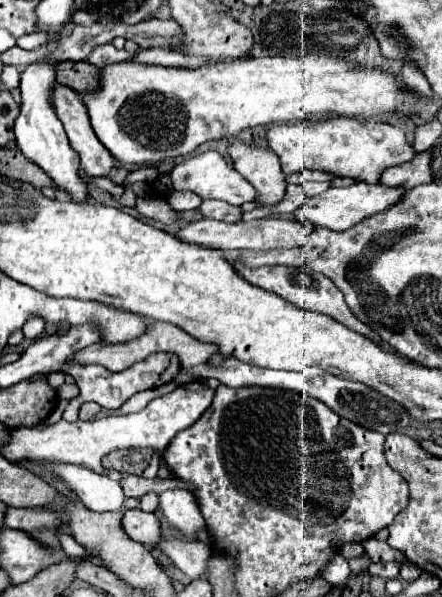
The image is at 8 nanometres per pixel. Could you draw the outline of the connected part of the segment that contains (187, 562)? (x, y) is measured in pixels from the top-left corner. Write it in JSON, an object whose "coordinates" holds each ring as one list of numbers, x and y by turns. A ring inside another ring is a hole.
{"coordinates":[[164,539,162,545,158,545,172,563,182,569,190,579,196,579,196,575,202,575,204,567,210,559,210,545,202,541,180,541,180,539]]}

